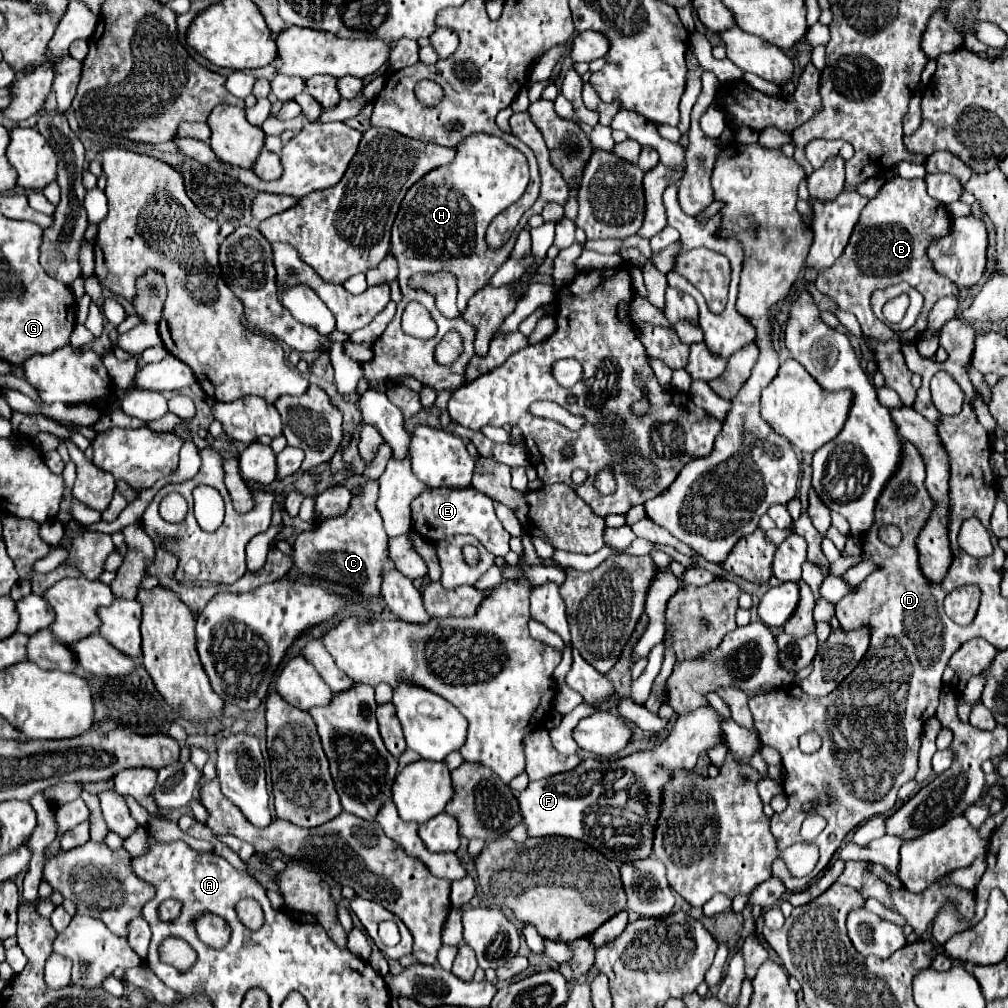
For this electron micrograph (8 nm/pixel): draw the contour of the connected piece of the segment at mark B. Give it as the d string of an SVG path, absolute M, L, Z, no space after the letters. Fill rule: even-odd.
M902 177L888 179L880 187L878 195L870 199L868 207L862 211L844 255L830 269L818 275L816 287L820 293L828 295L842 311L854 313L858 317L864 335L884 343L890 335L882 335L882 323L874 317L872 309L868 307L868 299L876 289L884 289L888 285L896 285L902 281L910 283L924 297L922 315L914 325L918 333L892 335L892 339L896 337L898 341L918 343L918 339L928 329L928 315L936 305L936 301L940 301L942 297L958 295L958 287L950 279L938 275L926 255L926 247L930 245L930 241L934 237L946 235L948 227L950 227L950 215L946 213L946 207L942 203L928 197L924 179L902 179Z

